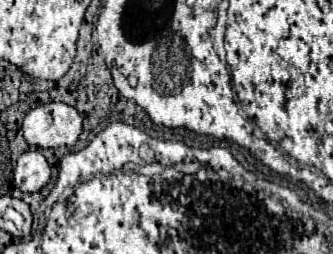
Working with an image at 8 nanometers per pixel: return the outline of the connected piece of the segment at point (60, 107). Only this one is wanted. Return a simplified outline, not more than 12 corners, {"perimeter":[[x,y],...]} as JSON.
{"perimeter":[[65,103],[31,109],[23,135],[39,149],[73,147],[83,117]]}

